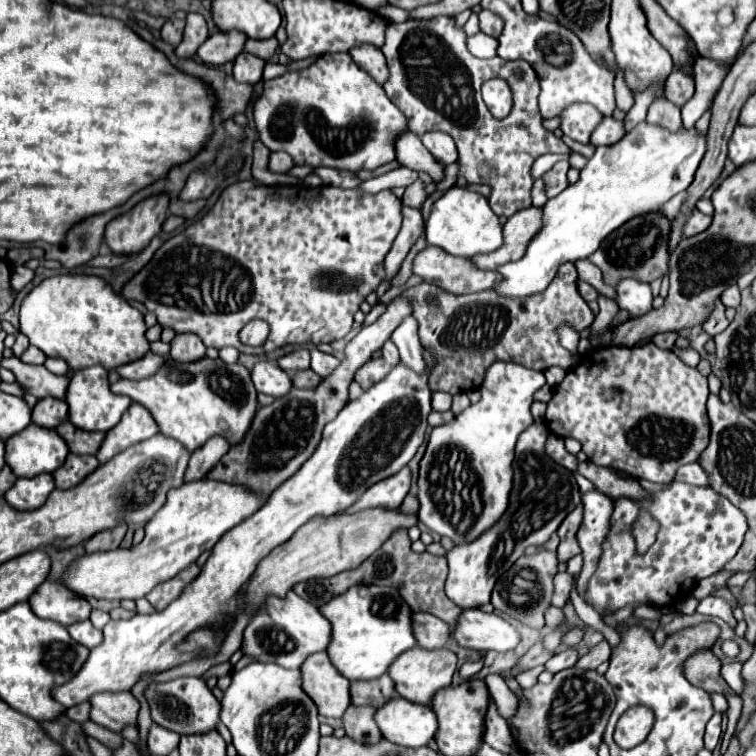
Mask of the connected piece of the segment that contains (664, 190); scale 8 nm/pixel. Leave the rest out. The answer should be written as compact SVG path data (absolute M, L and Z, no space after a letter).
M643 121L615 145L597 147L595 155L581 169L579 181L545 203L543 227L529 243L527 253L519 261L497 267L503 281L493 289L509 299L523 299L541 293L555 277L559 265L587 259L599 243L627 219L661 209L663 203L685 191L693 181L707 149L705 139L707 137L695 127L681 127L671 133L669 129L647 125Z

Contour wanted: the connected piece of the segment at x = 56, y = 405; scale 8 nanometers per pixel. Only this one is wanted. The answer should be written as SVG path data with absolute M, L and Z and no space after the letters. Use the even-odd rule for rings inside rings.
M43 397L37 401L37 405L33 407L33 423L47 427L47 429L55 429L59 423L67 421L67 403L63 399L55 399L55 397Z

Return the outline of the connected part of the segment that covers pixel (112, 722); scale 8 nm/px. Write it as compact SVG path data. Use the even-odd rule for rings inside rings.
M97 693L91 699L91 721L101 727L107 727L115 733L121 733L125 727L137 727L139 715L139 701L133 693Z

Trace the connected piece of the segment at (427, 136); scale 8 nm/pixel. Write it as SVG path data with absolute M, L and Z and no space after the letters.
M431 131L431 133L423 133L421 135L423 145L443 163L443 165L451 165L457 161L457 149L455 149L455 141L447 135L447 133L439 133L439 131Z

